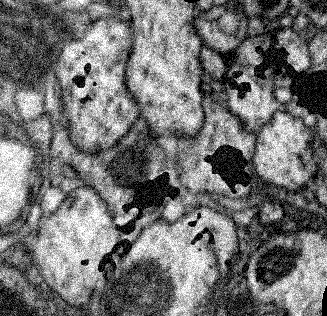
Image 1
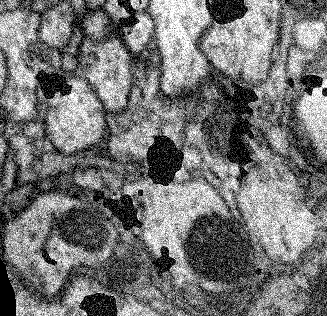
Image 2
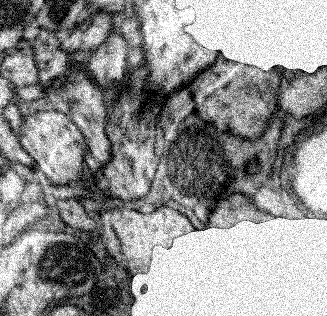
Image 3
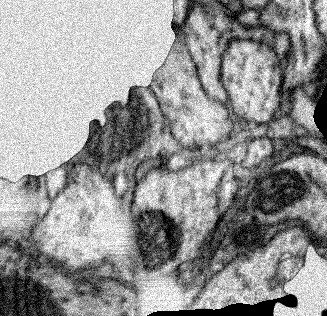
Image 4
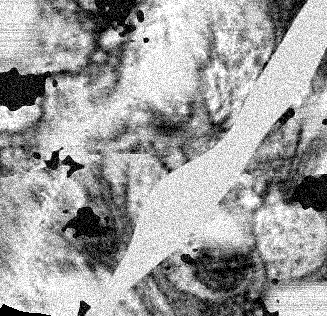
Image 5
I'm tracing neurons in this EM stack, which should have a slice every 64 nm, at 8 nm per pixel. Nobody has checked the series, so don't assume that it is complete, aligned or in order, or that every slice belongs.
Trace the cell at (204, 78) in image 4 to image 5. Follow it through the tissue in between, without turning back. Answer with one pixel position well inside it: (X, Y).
(59, 43)

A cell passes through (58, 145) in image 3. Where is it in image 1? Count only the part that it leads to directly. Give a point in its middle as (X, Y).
(282, 157)

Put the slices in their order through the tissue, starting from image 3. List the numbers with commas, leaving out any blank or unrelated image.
3, 4, 2, 1, 5

